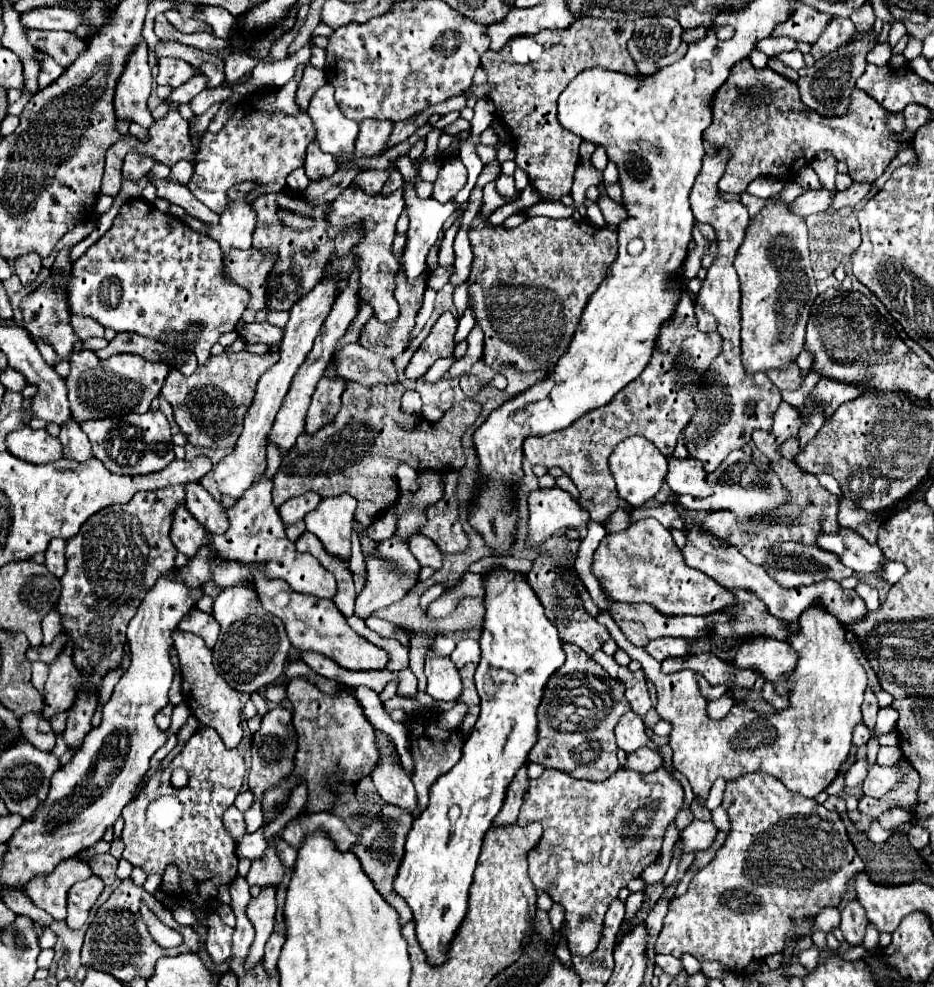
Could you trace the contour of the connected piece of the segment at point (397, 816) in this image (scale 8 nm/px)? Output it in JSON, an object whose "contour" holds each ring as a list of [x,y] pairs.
{"contour":[[[380,807],[380,813],[376,817],[366,817],[366,815],[354,815],[354,819],[362,821],[362,831],[360,835],[360,847],[356,847],[354,855],[358,857],[362,871],[370,877],[370,881],[374,883],[376,891],[382,895],[382,899],[394,907],[400,915],[400,923],[408,923],[412,921],[412,913],[408,911],[408,905],[400,899],[400,895],[396,895],[392,891],[392,875],[396,875],[396,867],[400,867],[400,859],[404,855],[404,843],[406,843],[406,835],[412,829],[412,813],[400,811],[398,807]]]}

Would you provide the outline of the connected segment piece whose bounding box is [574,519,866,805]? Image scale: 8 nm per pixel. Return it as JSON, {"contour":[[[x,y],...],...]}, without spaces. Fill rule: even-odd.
{"contour":[[[590,519],[588,533],[578,549],[580,555],[574,563],[574,571],[602,609],[596,617],[598,623],[608,629],[618,649],[626,651],[630,659],[642,663],[646,677],[656,685],[656,711],[660,719],[672,723],[668,745],[674,751],[674,767],[688,779],[698,803],[706,803],[708,791],[718,777],[738,779],[740,775],[752,771],[766,771],[768,775],[782,781],[790,791],[802,793],[806,797],[816,797],[820,791],[824,791],[836,779],[840,765],[848,757],[848,751],[852,747],[852,731],[858,723],[862,723],[860,705],[866,691],[866,673],[858,663],[858,657],[852,653],[850,643],[846,643],[844,639],[846,631],[842,623],[828,615],[822,607],[810,607],[800,615],[800,631],[788,639],[798,653],[798,665],[792,673],[794,689],[788,695],[790,707],[786,711],[766,715],[748,711],[744,709],[744,705],[736,705],[724,719],[714,721],[706,715],[706,699],[700,695],[696,673],[662,673],[660,663],[646,649],[632,645],[606,613],[610,603],[602,597],[600,585],[590,571],[592,555],[604,535],[606,529]]]}

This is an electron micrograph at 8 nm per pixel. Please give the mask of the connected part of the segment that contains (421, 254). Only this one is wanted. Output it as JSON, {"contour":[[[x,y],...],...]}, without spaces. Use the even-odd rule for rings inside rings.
{"contour":[[[404,179],[402,183],[402,195],[404,195],[404,213],[408,215],[408,231],[406,231],[406,247],[402,253],[402,267],[404,267],[404,275],[408,279],[408,285],[416,283],[418,277],[422,275],[422,271],[426,269],[426,255],[428,249],[436,243],[438,233],[442,231],[444,221],[456,211],[456,203],[436,203],[434,199],[420,199],[412,187],[410,181]]]}

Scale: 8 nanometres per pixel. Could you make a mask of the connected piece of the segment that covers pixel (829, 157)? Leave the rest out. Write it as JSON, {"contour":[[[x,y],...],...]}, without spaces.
{"contour":[[[828,151],[818,153],[818,155],[814,157],[814,161],[812,161],[812,167],[814,167],[814,171],[818,173],[818,177],[820,177],[820,181],[822,181],[822,187],[828,187],[830,191],[836,191],[836,187],[834,187],[836,163],[838,163],[836,157],[834,157],[832,153],[828,153]]]}

